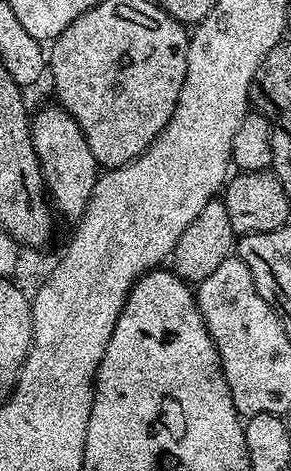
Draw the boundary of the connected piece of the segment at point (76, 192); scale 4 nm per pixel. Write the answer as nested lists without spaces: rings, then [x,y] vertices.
[[[52,104],[31,118],[31,139],[54,213],[59,216],[64,214],[72,220],[82,218],[95,187],[95,179],[101,173],[101,167],[89,148],[89,140],[85,140],[85,132],[81,132],[77,120],[73,120],[68,110],[58,104]]]

